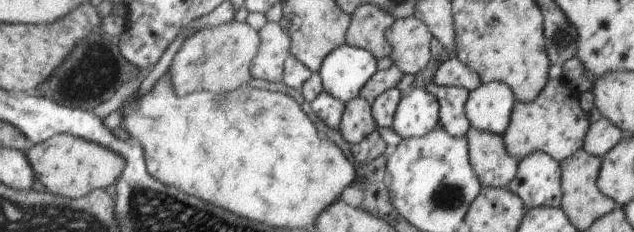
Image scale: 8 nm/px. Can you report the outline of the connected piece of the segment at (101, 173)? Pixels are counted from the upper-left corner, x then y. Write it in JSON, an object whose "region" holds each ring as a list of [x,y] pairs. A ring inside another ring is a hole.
{"region":[[[60,132],[44,143],[31,145],[26,150],[36,178],[49,192],[77,200],[96,190],[112,190],[127,166],[123,155],[74,134]]]}

